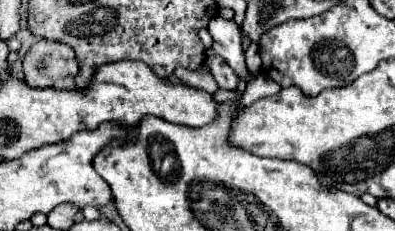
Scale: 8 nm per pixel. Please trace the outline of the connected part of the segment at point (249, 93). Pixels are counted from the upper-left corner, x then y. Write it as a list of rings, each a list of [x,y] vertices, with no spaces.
[[[258,75],[258,79],[246,87],[244,97],[242,97],[242,101],[236,105],[232,119],[236,119],[238,113],[240,113],[242,109],[246,109],[248,105],[252,105],[256,99],[266,97],[266,95],[274,95],[274,93],[278,93],[278,91],[280,91],[280,85],[276,85],[276,83],[274,83],[270,77],[266,77],[266,75]]]

